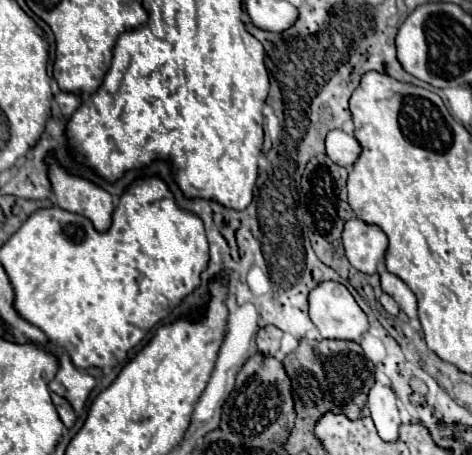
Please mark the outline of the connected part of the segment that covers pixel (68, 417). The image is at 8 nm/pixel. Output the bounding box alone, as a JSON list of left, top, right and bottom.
[52,394,76,428]

